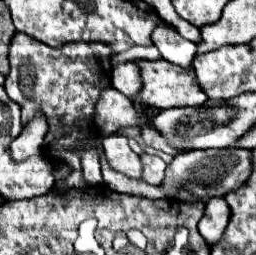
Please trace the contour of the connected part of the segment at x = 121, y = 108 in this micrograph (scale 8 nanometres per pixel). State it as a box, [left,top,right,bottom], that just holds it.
[95,85,149,135]

